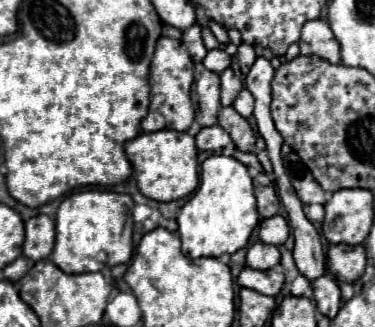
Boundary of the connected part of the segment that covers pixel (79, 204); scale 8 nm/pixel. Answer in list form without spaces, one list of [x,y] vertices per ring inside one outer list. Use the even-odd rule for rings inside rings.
[[[86,190],[66,196],[56,212],[56,246],[50,260],[66,274],[100,272],[104,266],[112,268],[116,264],[126,264],[132,258],[132,228],[134,228],[132,208],[134,200],[128,194],[118,194],[118,192]]]

